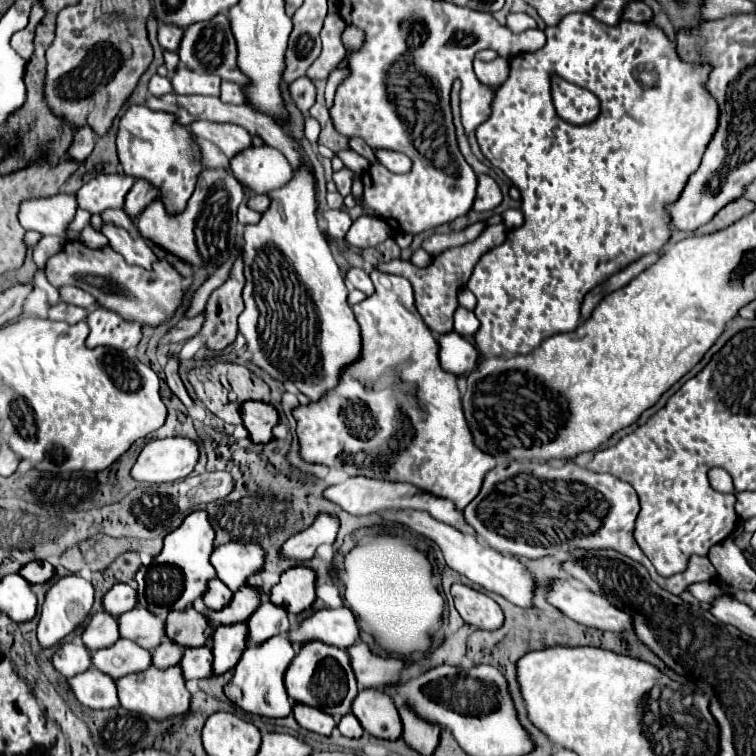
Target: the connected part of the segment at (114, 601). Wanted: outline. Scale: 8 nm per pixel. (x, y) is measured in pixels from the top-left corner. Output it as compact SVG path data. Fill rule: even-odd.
M116 583L106 595L104 595L104 611L108 611L110 615L122 615L126 611L130 611L136 605L136 591L134 587L126 585L126 583Z

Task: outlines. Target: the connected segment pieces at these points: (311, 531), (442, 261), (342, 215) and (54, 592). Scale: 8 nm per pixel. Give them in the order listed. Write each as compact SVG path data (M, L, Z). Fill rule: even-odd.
M322 513L306 531L290 537L284 543L282 551L286 557L292 557L292 559L300 559L300 561L312 559L316 549L322 543L334 543L338 535L338 527L340 527L340 519L336 515Z
M502 223L490 225L490 227L484 229L484 233L476 241L466 243L462 247L452 247L452 249L436 255L426 269L418 269L410 261L402 261L402 259L394 259L390 263L378 265L378 269L386 271L386 273L398 273L398 275L406 277L412 283L414 295L416 295L418 313L422 315L424 323L434 333L442 335L442 333L448 333L452 329L452 315L454 315L454 311L458 307L458 291L468 283L474 265L478 263L478 259L486 251L490 251L492 247L498 247L500 243L504 243L506 241L506 233L508 233L508 229Z
M326 209L324 211L324 219L328 223L328 233L336 239L336 241L344 241L346 231L352 225L352 219L348 215L346 209Z
M68 575L58 579L50 591L46 593L46 601L42 605L42 613L40 613L40 623L38 623L38 641L44 649L58 645L66 635L70 635L72 631L76 631L76 627L80 623L84 623L84 619L88 617L90 609L94 603L94 589L92 585L82 579L80 575Z

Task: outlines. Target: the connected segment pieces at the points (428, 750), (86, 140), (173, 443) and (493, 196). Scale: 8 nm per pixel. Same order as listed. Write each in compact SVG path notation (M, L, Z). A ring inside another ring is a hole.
M400 705L398 713L404 723L402 737L406 739L406 743L422 755L432 755L440 739L440 727L418 719L418 715L414 715L414 711L410 711L410 707L406 705Z
M80 127L80 129L76 129L74 141L72 141L72 145L70 145L68 151L70 151L70 155L72 155L74 159L84 161L84 159L92 153L94 143L96 143L96 135L94 135L94 131L92 131L90 127Z
M186 437L156 439L140 451L132 477L140 483L172 483L194 471L198 455L198 445Z
M488 175L478 177L478 191L474 201L474 211L492 211L502 203L502 193L496 185L496 181Z

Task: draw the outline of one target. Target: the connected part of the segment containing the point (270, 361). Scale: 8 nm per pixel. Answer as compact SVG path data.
M298 171L294 179L272 193L270 209L262 215L260 223L246 225L244 229L244 311L238 317L238 331L246 339L246 349L252 355L252 363L266 371L272 379L280 383L294 383L300 393L308 399L320 399L328 391L338 385L338 375L342 375L342 367L356 363L362 349L360 325L354 319L354 313L346 301L348 289L344 285L344 277L332 257L332 251L322 237L322 231L316 223L316 193L314 179L310 173Z

